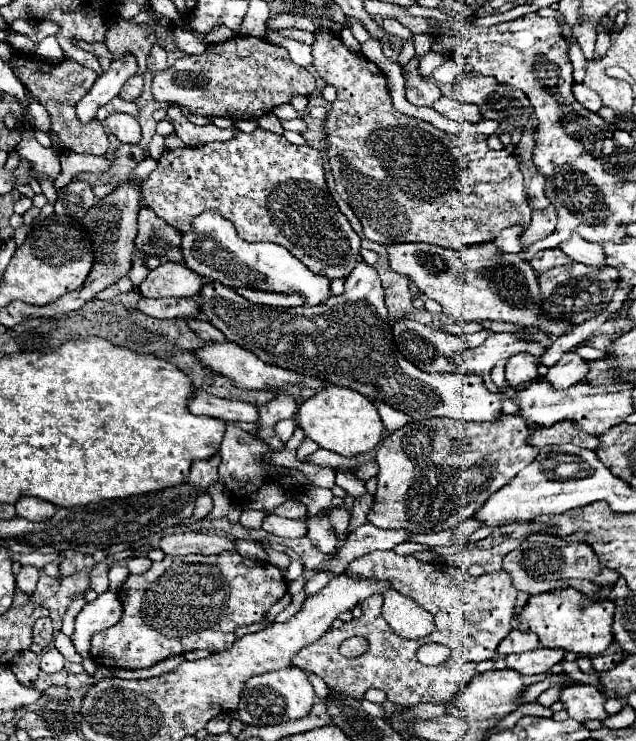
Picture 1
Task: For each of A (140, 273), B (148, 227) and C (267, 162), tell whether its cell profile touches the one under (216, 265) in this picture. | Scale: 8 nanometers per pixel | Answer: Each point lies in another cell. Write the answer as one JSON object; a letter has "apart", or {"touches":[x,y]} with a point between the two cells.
{"A":"apart","B":{"touches":[180,249]},"C":{"touches":[257,242]}}

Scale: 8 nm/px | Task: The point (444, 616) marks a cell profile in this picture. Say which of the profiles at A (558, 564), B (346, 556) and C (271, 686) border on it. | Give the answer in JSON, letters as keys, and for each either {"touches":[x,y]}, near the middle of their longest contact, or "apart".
{"A":{"touches":[510,579]},"B":{"touches":[367,553]},"C":{"touches":[299,668]}}

